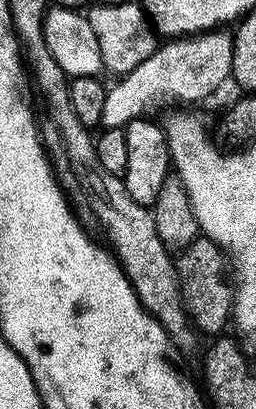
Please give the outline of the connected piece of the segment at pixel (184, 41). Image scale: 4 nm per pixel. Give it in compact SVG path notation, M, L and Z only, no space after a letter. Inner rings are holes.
M224 30L165 39L146 62L134 66L134 70L119 77L115 81L117 84L108 88L100 124L104 128L124 128L131 120L152 114L163 96L168 100L204 100L224 83L229 83L233 58L232 40Z

